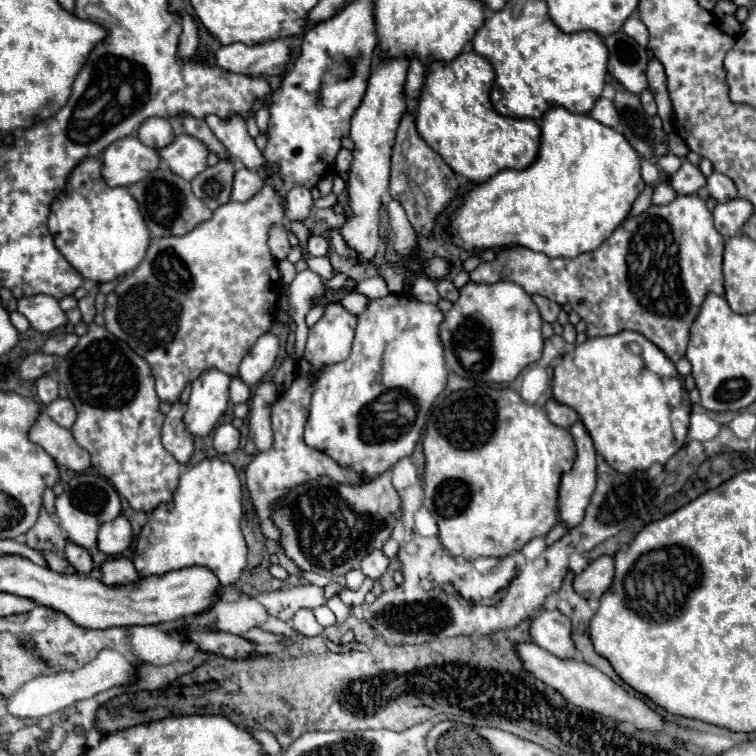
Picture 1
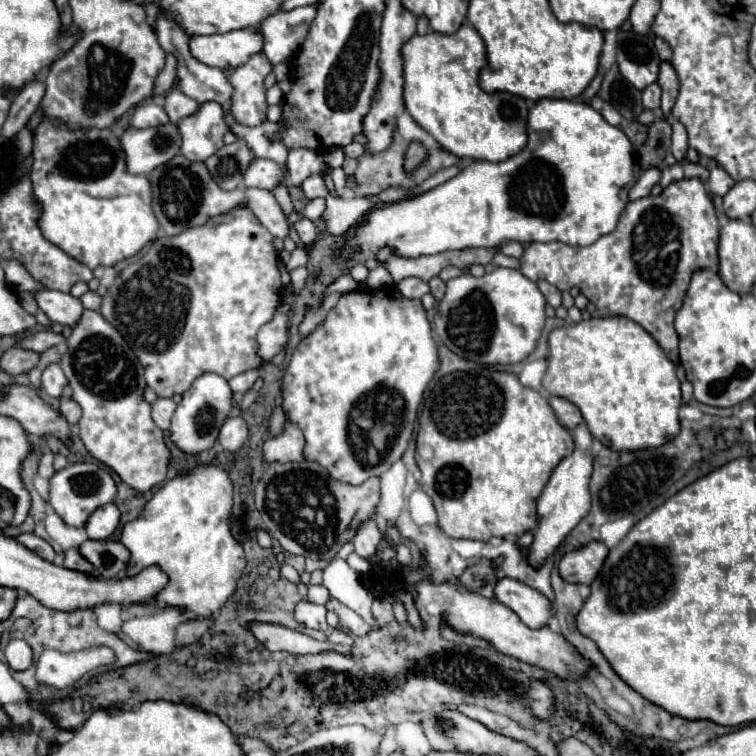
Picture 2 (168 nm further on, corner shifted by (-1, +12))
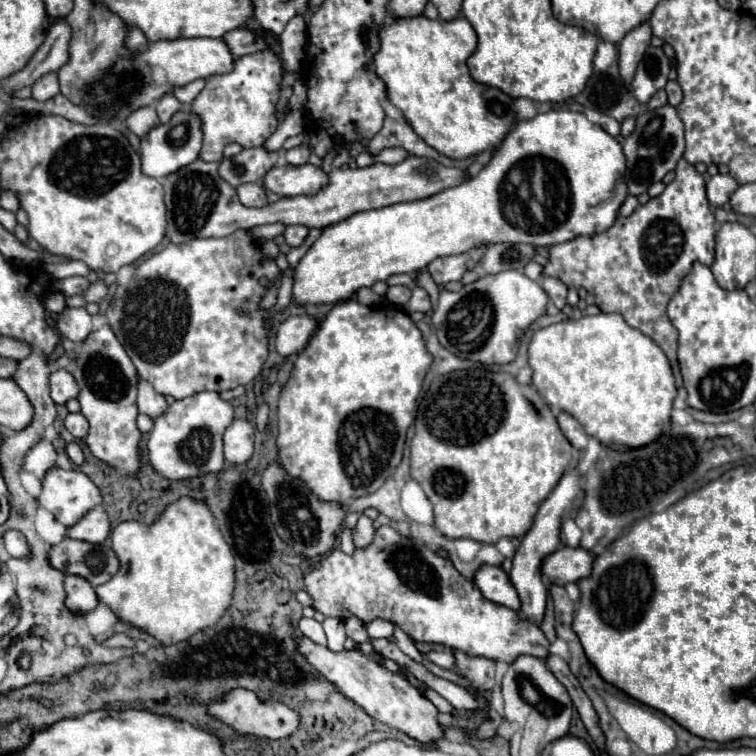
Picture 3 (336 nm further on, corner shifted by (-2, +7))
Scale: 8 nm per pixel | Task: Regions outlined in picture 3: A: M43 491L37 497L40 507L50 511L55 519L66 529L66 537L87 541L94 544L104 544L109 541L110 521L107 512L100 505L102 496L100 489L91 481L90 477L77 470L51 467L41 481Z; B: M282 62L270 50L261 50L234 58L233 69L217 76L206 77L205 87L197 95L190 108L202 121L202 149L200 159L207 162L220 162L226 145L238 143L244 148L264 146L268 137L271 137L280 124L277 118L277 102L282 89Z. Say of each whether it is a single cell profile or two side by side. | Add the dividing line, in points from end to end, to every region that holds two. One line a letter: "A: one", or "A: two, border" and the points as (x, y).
A: two, border (99, 504), (93, 506), (68, 528)
B: one

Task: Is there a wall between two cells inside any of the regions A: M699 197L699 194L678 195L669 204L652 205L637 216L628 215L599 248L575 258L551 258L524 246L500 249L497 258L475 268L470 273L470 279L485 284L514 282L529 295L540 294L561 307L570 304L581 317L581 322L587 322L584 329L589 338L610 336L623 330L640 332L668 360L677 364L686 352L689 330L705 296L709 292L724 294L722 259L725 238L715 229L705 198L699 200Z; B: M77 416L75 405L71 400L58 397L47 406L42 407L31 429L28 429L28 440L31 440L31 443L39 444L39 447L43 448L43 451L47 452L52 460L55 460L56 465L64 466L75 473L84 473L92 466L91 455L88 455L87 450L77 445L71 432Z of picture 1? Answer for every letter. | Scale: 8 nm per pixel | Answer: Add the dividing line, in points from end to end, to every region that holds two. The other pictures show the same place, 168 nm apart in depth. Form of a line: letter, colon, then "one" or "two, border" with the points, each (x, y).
A: one
B: two, border (42, 410), (54, 421), (70, 429)

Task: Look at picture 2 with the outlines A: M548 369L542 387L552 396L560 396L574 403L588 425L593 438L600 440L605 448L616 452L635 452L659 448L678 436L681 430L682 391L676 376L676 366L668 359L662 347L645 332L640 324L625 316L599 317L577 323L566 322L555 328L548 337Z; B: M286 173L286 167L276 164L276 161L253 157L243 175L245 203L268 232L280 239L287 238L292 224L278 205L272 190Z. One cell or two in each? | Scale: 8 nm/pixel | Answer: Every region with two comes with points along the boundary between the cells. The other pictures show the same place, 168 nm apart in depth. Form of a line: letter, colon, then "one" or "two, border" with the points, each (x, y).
A: one
B: two, border (244, 188), (257, 187), (271, 191)

